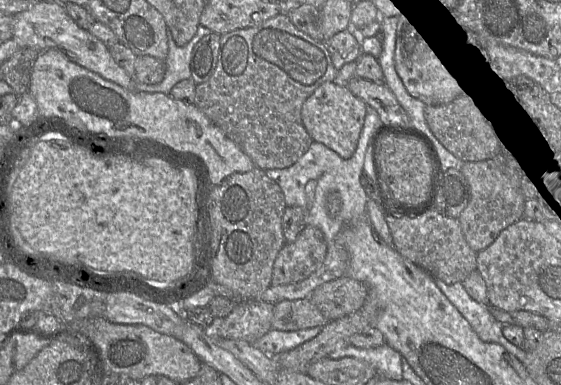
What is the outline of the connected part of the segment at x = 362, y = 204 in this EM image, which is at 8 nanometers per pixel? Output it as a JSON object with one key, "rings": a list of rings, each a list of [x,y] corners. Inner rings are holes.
{"rings":[[[367,104],[364,125],[353,156],[344,159],[322,143],[313,141],[307,152],[292,166],[282,169],[263,170],[281,188],[287,206],[300,207],[305,215],[306,225],[318,228],[327,245],[331,245],[339,232],[356,221],[367,220],[368,196],[362,186],[361,176],[365,153],[369,144],[373,144],[377,130],[383,126],[377,111]],[[337,192],[341,197],[341,209],[338,214],[327,211],[327,195]]]}

